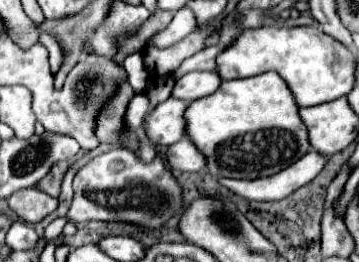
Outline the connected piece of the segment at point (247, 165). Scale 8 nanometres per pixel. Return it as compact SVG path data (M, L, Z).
M274 71L250 79L222 81L216 93L192 101L190 107L186 109L186 133L196 143L196 147L206 155L208 159L206 171L214 177L230 177L230 179L270 177L274 173L280 173L288 165L296 163L310 151L308 129L300 119L294 95L286 85L286 81Z

